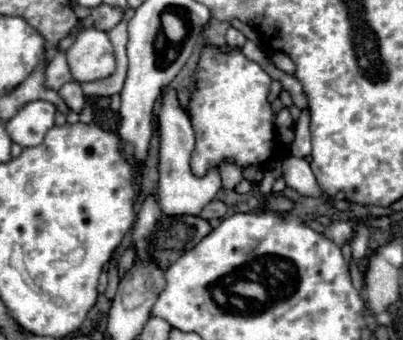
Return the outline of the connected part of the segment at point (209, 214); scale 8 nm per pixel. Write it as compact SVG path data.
M210 201L210 203L202 209L200 217L206 219L206 221L216 221L216 219L222 219L226 213L228 213L228 205L226 205L224 201Z

